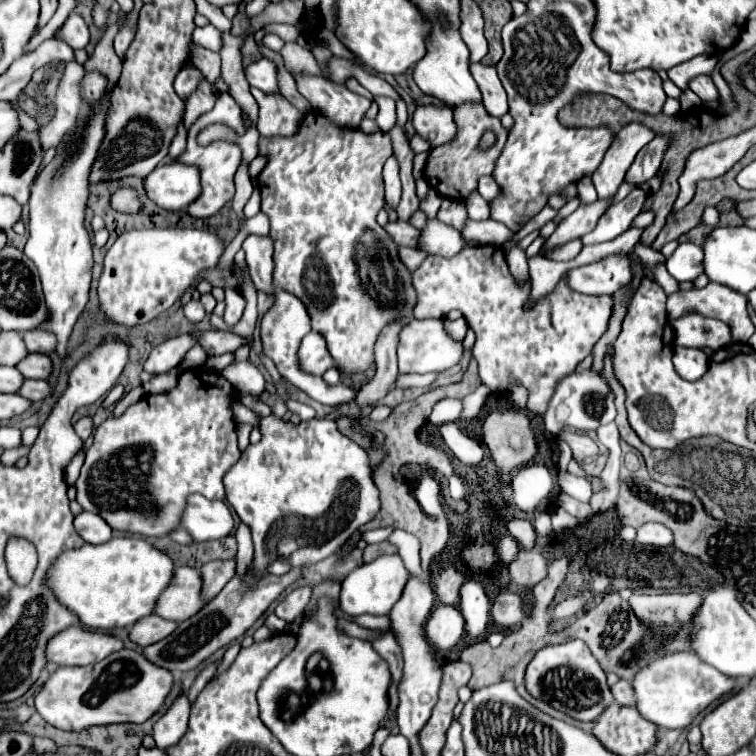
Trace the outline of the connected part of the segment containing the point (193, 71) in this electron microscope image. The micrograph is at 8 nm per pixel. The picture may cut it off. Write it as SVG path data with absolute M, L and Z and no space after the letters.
M192 65L178 71L178 75L176 75L176 79L174 79L174 91L176 91L176 95L178 95L182 101L194 91L194 87L198 87L198 77L204 79L204 75L202 75L196 67L192 67Z

